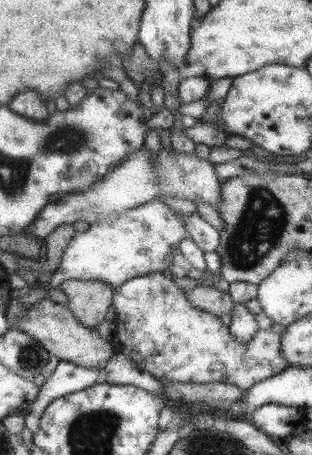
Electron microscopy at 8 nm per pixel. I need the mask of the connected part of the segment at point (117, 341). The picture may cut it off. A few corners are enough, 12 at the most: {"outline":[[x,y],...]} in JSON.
{"outline":[[159,271],[115,288],[111,345],[153,378],[247,390],[284,326],[244,345]]}

